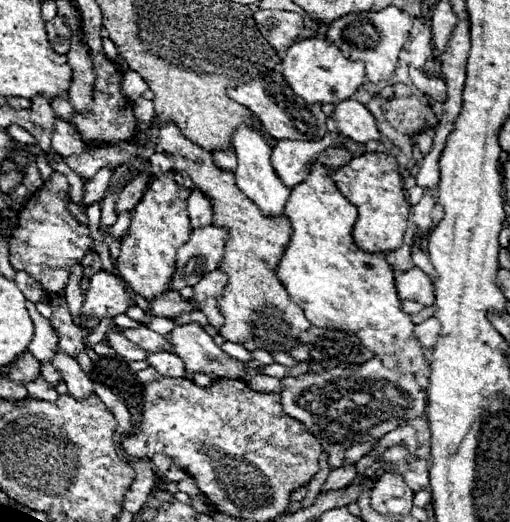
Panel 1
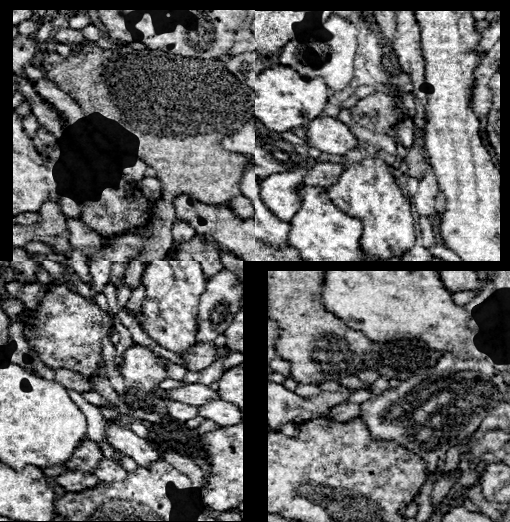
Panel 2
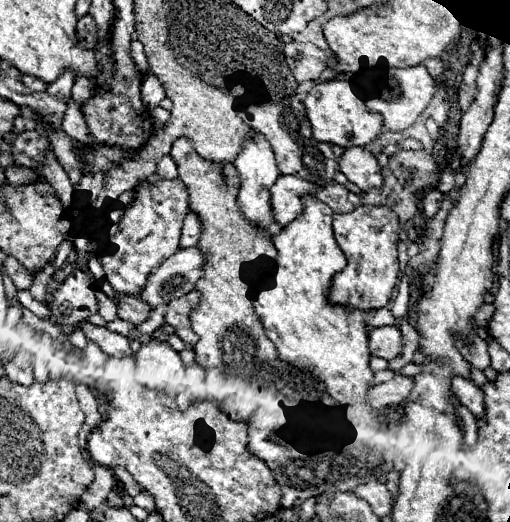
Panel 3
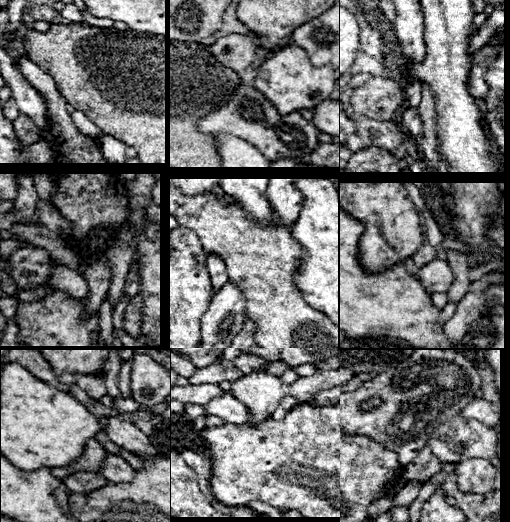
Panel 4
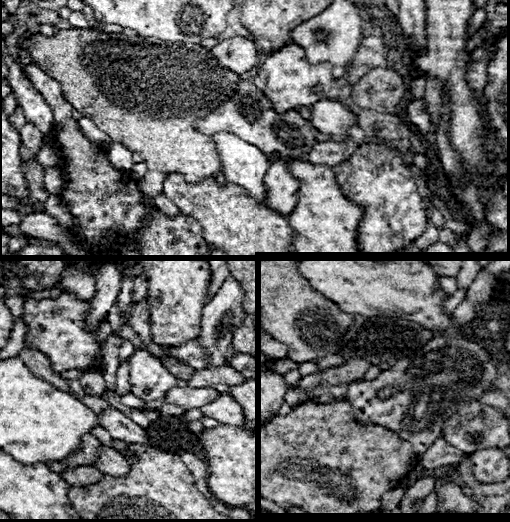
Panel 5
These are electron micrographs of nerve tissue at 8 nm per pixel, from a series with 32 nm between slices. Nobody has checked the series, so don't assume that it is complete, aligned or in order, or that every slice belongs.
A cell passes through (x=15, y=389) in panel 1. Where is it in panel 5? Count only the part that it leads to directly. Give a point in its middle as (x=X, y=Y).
(x=88, y=476)

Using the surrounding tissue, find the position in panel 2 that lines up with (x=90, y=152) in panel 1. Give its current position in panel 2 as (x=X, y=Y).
(x=113, y=244)

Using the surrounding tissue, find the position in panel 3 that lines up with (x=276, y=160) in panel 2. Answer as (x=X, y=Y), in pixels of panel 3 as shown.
(x=304, y=164)

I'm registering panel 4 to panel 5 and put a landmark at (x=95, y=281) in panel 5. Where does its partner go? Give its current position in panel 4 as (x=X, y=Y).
(x=85, y=282)

